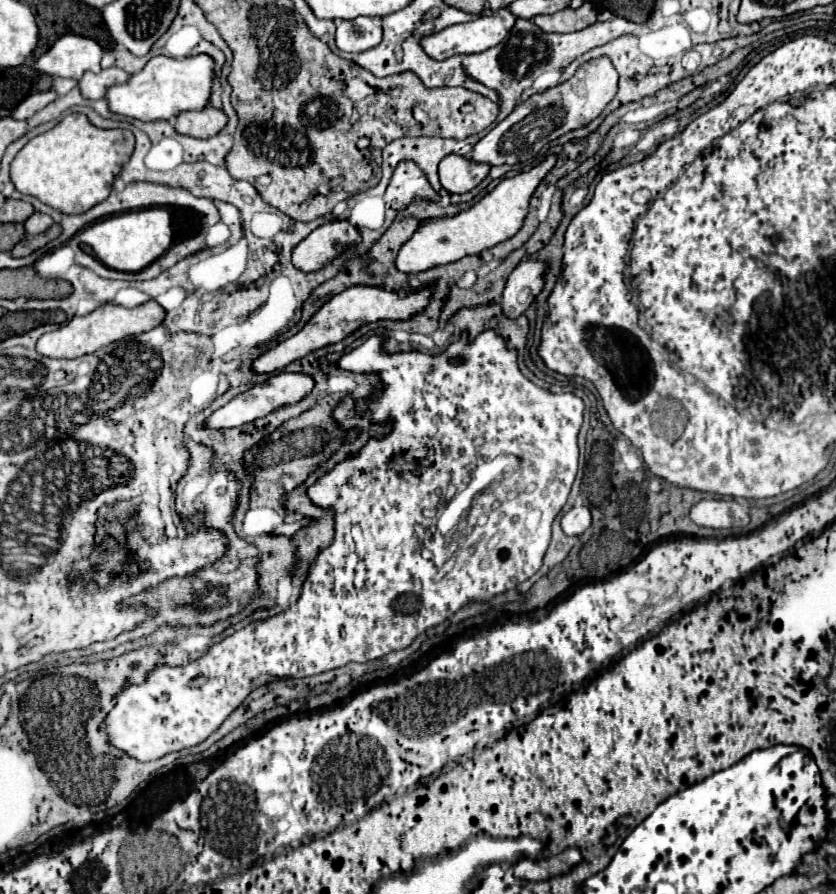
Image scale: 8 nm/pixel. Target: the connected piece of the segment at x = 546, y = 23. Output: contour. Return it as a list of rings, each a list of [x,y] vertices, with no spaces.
[[[584,3],[578,9],[566,7],[554,15],[538,15],[532,19],[544,33],[572,33],[580,31],[596,21],[596,11],[592,3]]]

